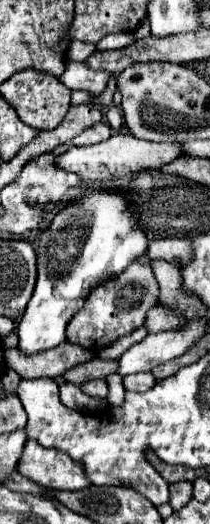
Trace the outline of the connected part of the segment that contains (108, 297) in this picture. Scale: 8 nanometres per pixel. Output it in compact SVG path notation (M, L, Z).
M135 262L123 274L91 290L89 298L85 300L85 306L73 316L73 320L67 326L67 340L87 350L101 350L113 340L141 328L147 310L157 302L157 298L159 286L149 262Z

